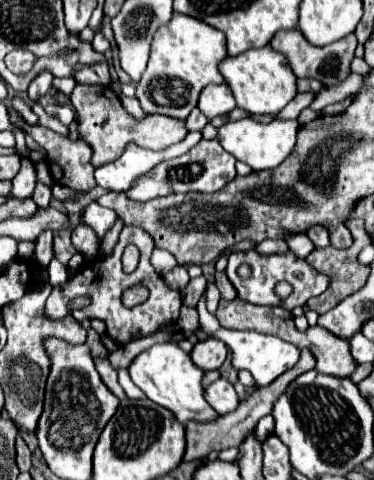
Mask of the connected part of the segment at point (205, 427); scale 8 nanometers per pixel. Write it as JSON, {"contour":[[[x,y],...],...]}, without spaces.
{"contour":[[[305,349],[305,351],[301,351],[301,359],[297,361],[295,367],[291,367],[287,373],[283,373],[283,377],[279,377],[275,383],[267,385],[267,389],[255,389],[245,401],[241,401],[241,403],[237,405],[235,411],[225,413],[225,415],[219,415],[215,421],[209,421],[209,423],[189,421],[189,423],[185,425],[187,449],[185,449],[183,461],[197,461],[197,459],[205,459],[205,457],[209,455],[209,451],[223,451],[223,449],[227,449],[227,447],[239,447],[239,445],[253,433],[257,421],[273,411],[275,401],[277,401],[279,395],[287,389],[287,385],[289,385],[293,379],[297,379],[301,373],[311,371],[313,367],[315,367],[315,359],[313,359],[313,355]]]}

